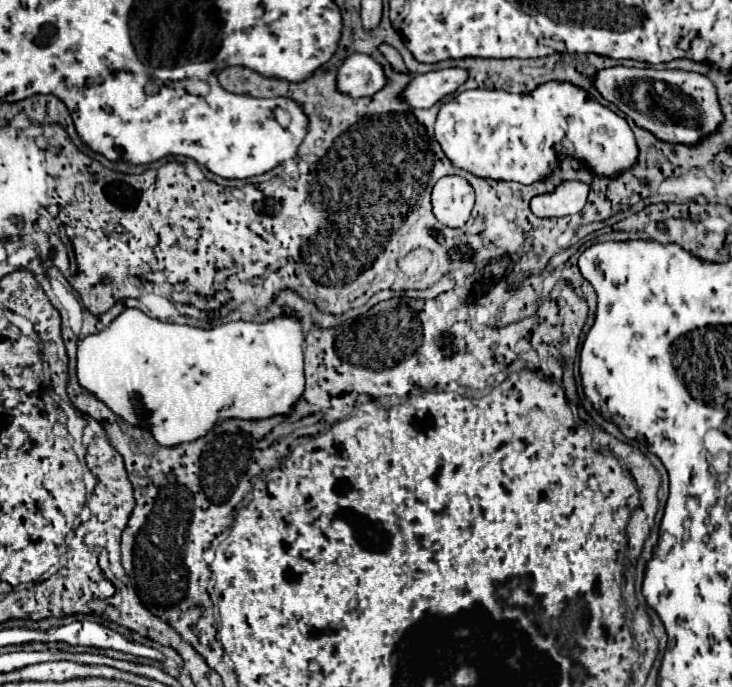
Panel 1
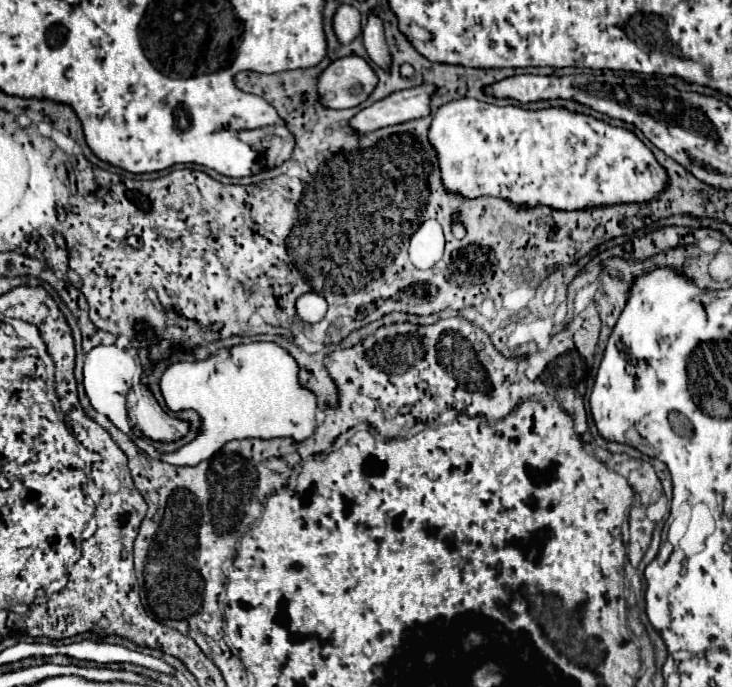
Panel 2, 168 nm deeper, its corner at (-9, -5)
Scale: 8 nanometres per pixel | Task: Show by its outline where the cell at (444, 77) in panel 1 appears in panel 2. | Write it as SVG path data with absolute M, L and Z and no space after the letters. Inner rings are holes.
M418 85L412 89L396 91L382 101L362 109L348 123L350 129L358 135L368 135L370 131L398 125L410 119L426 117L430 113L430 95L434 93L432 85Z

